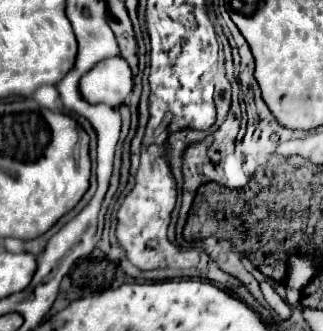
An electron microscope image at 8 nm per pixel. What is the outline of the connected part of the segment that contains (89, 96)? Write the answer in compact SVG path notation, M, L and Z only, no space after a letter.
M112 56L112 58L106 58L102 60L100 64L96 64L90 72L86 72L82 78L80 78L80 96L90 102L90 104L108 104L108 106L120 106L124 102L124 98L132 92L132 72L126 64L126 60L122 56Z

